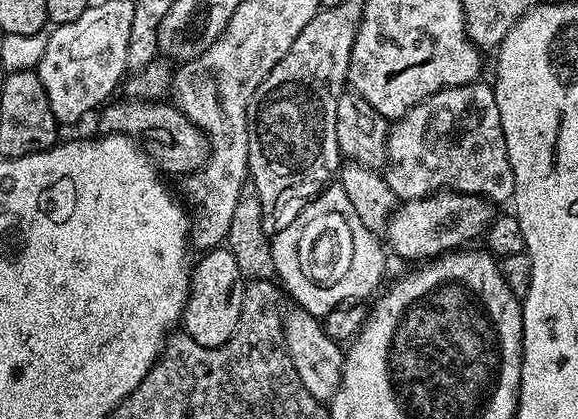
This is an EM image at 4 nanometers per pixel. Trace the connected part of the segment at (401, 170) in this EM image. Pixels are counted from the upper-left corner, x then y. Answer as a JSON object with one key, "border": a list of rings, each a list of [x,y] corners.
{"border":[[[418,111],[416,115],[422,115],[422,119],[420,117],[414,119],[406,114],[405,117],[397,120],[387,132],[387,163],[384,168],[384,178],[397,200],[407,202],[422,199],[443,189],[458,191],[460,194],[478,195],[494,205],[509,204],[513,200],[514,170],[508,157],[506,139],[498,139],[496,131],[494,131],[492,147],[488,147],[488,143],[482,143],[482,141],[480,141],[480,147],[472,143],[470,157],[454,155],[452,161],[442,159],[442,163],[438,165],[438,161],[430,159],[430,155],[434,155],[434,149],[430,145],[436,139],[434,139],[434,135],[428,137],[428,135],[420,133],[420,125],[424,125],[426,117],[422,111]]]}

